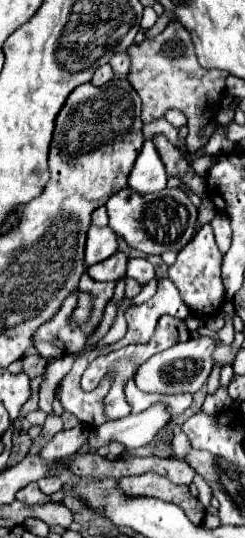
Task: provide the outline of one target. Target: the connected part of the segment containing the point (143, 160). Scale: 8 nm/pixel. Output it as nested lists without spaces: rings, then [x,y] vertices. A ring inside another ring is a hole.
[[[152,140],[144,142],[144,146],[134,162],[134,168],[128,176],[128,186],[138,194],[152,194],[152,192],[164,190],[166,180],[168,180],[166,170],[162,166],[162,160],[160,160]]]

